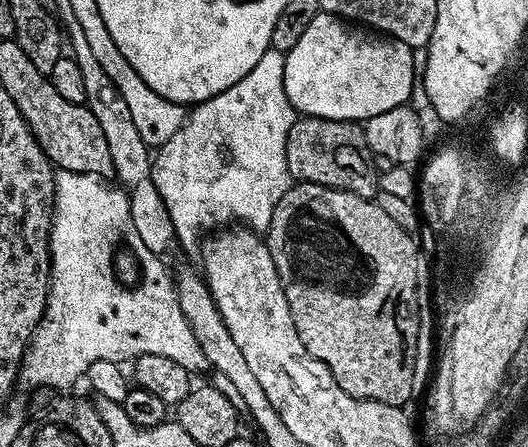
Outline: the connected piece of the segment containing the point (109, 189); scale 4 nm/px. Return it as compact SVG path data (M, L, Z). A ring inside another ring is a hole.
M57 169L53 174L53 207L51 210L51 220L49 222L49 294L47 295L47 303L45 310L41 316L41 321L37 325L37 330L33 332L33 337L29 340L29 347L25 351L19 366L19 381L23 386L30 385L31 388L37 389L40 385L46 385L49 389L57 389L53 391L65 391L68 385L73 385L78 380L84 378L85 372L91 367L91 363L95 363L99 359L107 359L118 363L129 363L134 359L147 355L167 355L167 359L175 359L175 363L179 363L179 367L183 367L190 375L197 375L200 369L208 370L210 368L207 359L203 355L203 350L199 343L196 342L195 335L188 325L187 319L184 318L183 311L180 310L179 299L177 298L177 286L174 278L165 270L165 265L160 256L145 255L139 261L139 280L135 287L123 287L121 282L117 280L113 271L113 259L118 252L117 244L121 241L121 236L126 232L130 232L129 219L129 195L120 184L110 183L106 178L101 177L98 173L80 173L79 171L67 171L66 169Z

